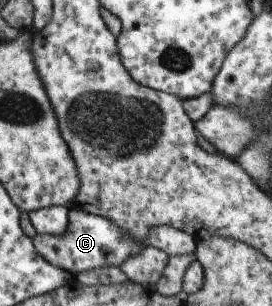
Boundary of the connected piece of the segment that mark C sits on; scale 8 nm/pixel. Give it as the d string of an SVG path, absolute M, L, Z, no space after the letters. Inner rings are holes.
M70 208L68 215L68 230L61 235L47 235L47 234L35 234L32 237L33 245L39 255L42 255L49 263L60 267L62 270L69 272L71 275L84 272L90 269L97 269L106 265L114 265L120 267L120 263L128 258L131 254L135 255L139 250L142 250L148 243L141 244L132 240L126 235L126 231L120 231L120 229L112 224L108 219L86 214L83 210L76 208Z

